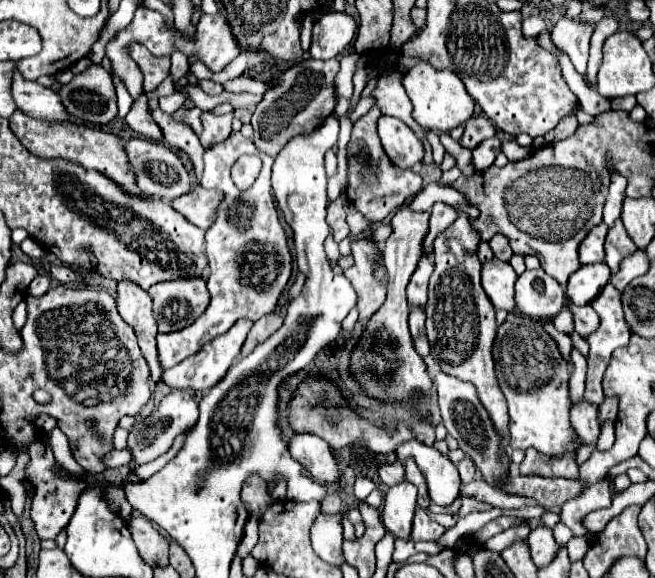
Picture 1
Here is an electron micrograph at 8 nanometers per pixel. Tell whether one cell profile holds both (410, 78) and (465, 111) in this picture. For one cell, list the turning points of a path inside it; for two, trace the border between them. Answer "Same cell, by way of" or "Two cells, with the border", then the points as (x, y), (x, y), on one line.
Same cell, by way of (437, 95)

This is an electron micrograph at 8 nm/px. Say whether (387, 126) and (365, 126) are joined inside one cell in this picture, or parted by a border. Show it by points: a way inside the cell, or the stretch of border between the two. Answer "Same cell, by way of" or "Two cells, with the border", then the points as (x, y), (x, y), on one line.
Two cells, with the border (383, 114), (378, 121), (377, 132), (386, 155), (399, 169), (412, 170)

